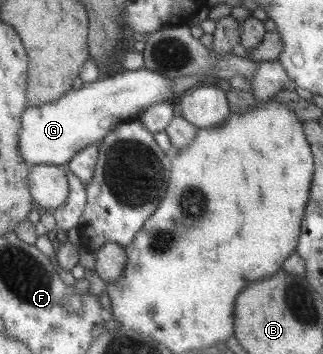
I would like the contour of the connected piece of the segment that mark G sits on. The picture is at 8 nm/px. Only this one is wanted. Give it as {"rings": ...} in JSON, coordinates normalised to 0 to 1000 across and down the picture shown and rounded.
{"rings":[[[455,192],[393,198],[350,209],[350,215],[313,215],[282,234],[254,234],[251,246],[235,254],[220,246],[167,285],[77,302],[77,316],[65,319],[65,359],[59,359],[59,398],[53,398],[59,446],[90,466],[207,466],[220,444],[245,424],[288,404],[310,404],[313,393],[362,356],[362,347],[433,333],[437,319],[455,302],[486,288],[548,282],[551,274],[529,260],[529,246],[536,246],[529,234],[536,223],[486,209],[486,203],[467,203]]]}

